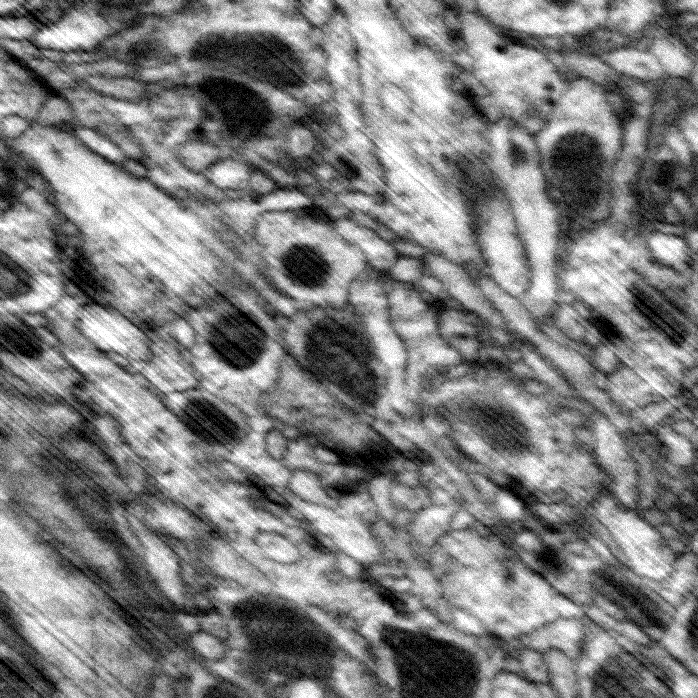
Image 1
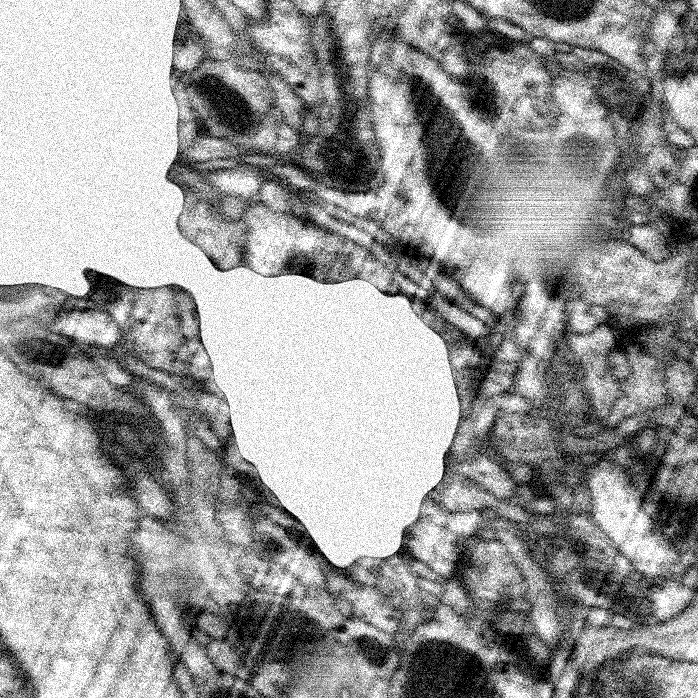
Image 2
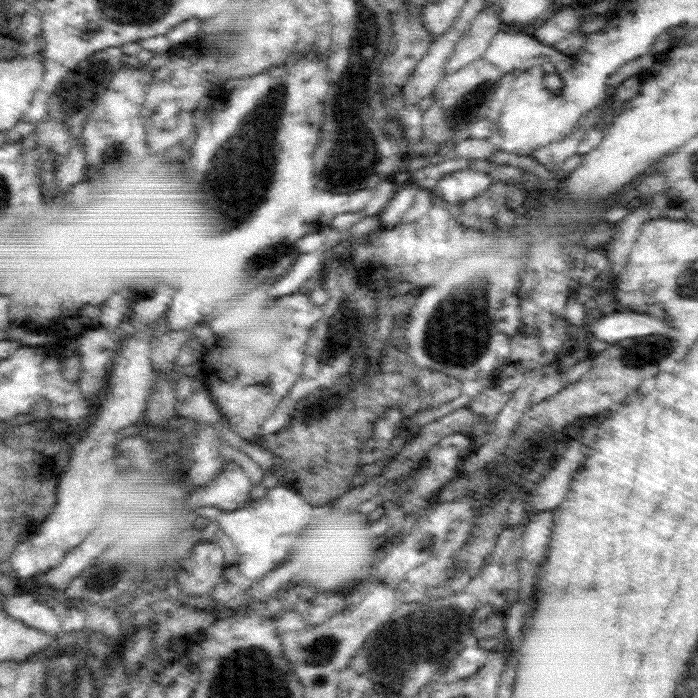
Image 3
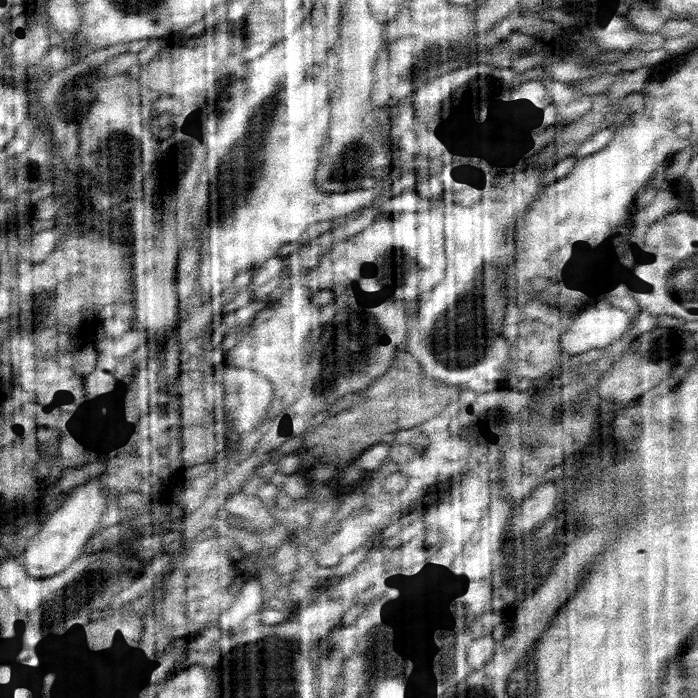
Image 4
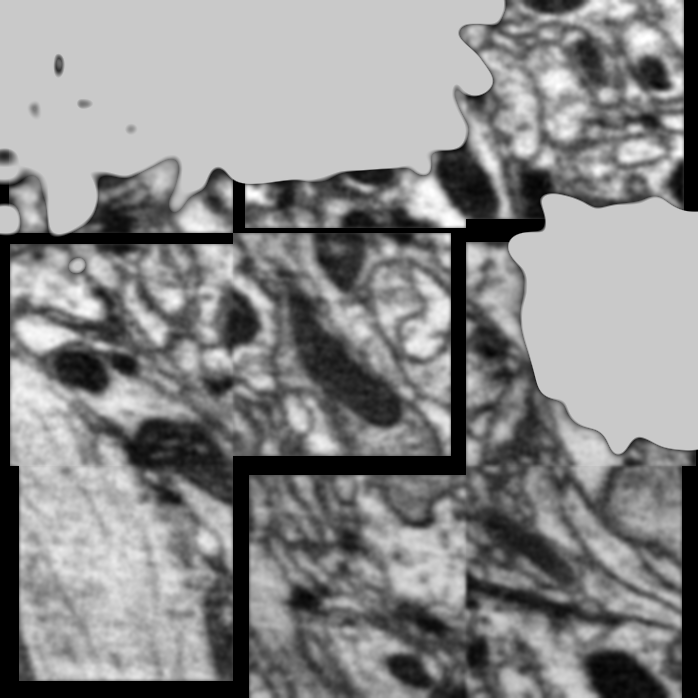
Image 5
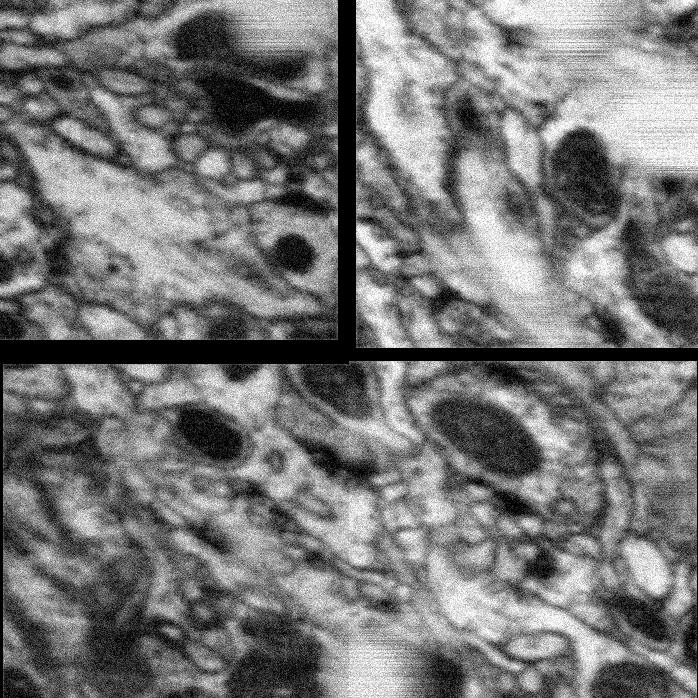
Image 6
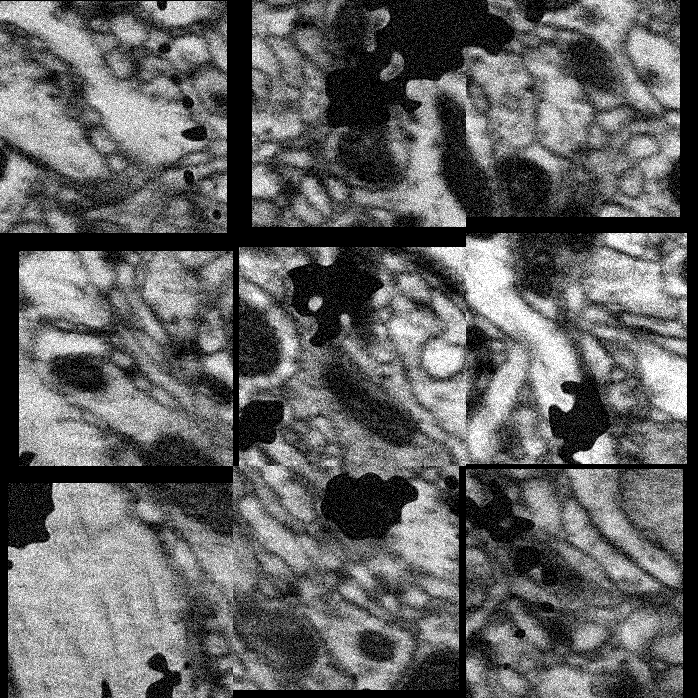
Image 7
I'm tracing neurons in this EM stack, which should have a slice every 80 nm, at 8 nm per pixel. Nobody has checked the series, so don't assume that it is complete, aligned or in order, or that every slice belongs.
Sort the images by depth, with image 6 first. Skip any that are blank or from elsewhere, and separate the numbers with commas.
6, 1, 4, 2, 3, 7, 5

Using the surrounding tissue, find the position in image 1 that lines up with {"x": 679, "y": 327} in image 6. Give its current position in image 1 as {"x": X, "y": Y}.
{"x": 672, "y": 328}

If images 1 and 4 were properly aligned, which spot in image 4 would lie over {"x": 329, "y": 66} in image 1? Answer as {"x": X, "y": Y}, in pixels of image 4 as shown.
{"x": 368, "y": 66}

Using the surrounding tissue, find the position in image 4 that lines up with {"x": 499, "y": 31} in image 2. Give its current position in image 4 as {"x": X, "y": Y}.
{"x": 198, "y": 31}

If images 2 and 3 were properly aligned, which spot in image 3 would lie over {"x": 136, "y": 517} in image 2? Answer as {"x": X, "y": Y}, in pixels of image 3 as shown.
{"x": 561, "y": 517}

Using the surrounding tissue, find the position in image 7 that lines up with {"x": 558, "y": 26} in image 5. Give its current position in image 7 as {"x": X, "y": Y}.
{"x": 554, "y": 24}

